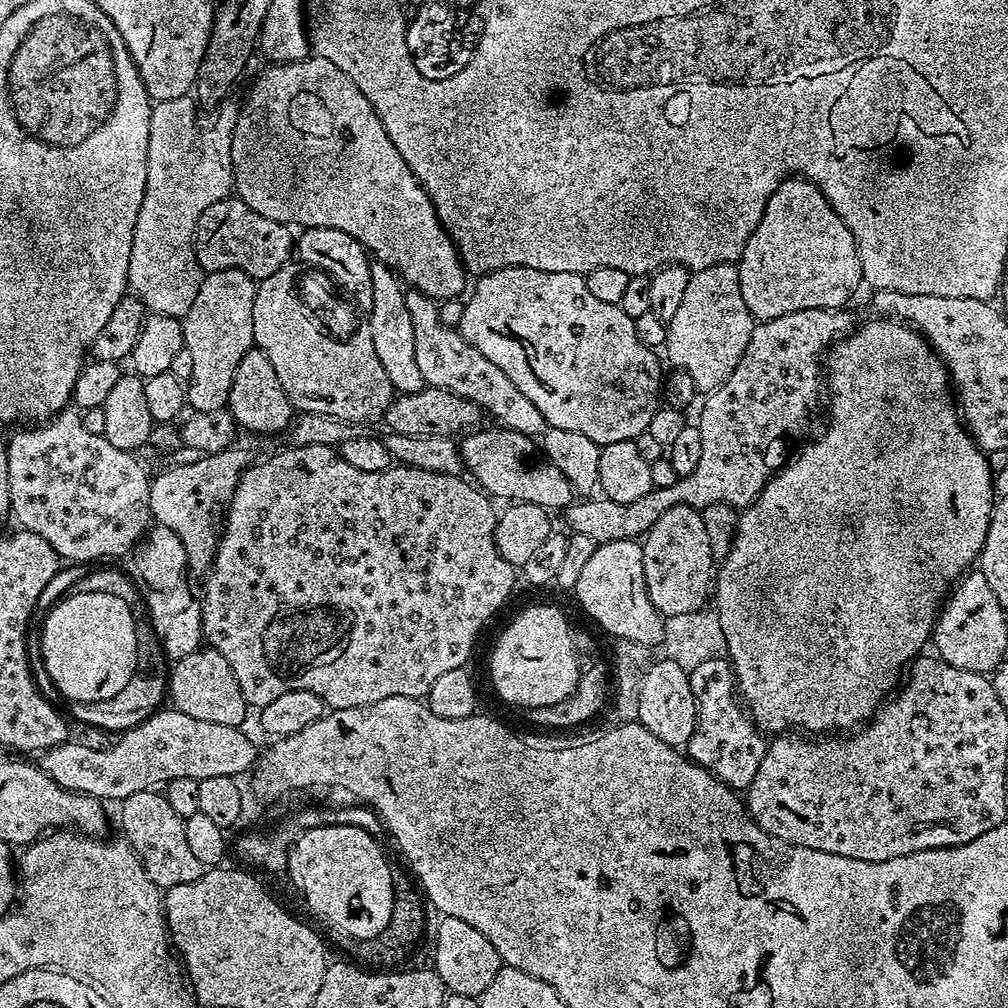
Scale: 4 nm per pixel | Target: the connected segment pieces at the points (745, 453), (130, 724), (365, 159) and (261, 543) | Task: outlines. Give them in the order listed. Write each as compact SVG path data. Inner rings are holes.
M819 308L818 310L798 310L794 314L782 314L782 318L761 320L753 327L750 342L746 345L746 354L742 362L734 366L734 374L722 386L703 397L704 409L700 412L698 427L702 434L702 459L694 474L681 476L669 488L655 488L646 498L634 502L614 502L603 498L580 498L568 505L563 513L568 523L569 533L577 532L586 538L594 538L596 545L623 540L639 541L670 510L679 504L691 508L706 509L711 504L728 504L737 510L751 506L758 494L770 479L770 471L760 460L768 456L772 443L779 436L788 436L812 411L816 403L822 400L822 353L831 348L837 340L843 340L853 331L852 316L848 310Z
M148 622L137 623L136 626L136 651L138 659L136 661L136 673L114 694L114 698L106 698L102 702L90 702L89 704L73 703L73 721L81 720L84 724L89 724L92 728L105 728L112 734L123 734L129 728L136 728L146 718L150 718L165 703L168 691L168 673L170 671L169 661L166 659L163 647L159 638Z
M315 54L309 55L307 60L296 60L292 64L273 63L268 67L272 68L266 69L253 82L252 93L249 94L248 101L243 101L240 117L234 126L232 183L238 199L246 202L246 206L250 206L250 210L262 214L262 218L274 218L274 222L282 222L289 226L300 224L301 229L333 228L342 230L342 234L350 234L350 238L357 240L379 263L392 269L409 289L426 294L431 300L443 302L459 297L460 291L464 288L466 264L460 259L458 246L452 241L449 229L444 227L437 216L436 205L429 198L428 189L420 185L419 178L412 173L410 166L406 166L402 154L398 154L398 146L394 146L394 142L390 142L388 132L382 126L374 106L362 94L362 90L358 90L358 86L354 86L354 82L350 82L350 78L346 78L346 74L342 74L342 70L338 70L338 66L334 66L334 62L326 62L326 58Z
M288 446L285 452L261 464L249 463L226 505L216 556L203 577L203 639L207 647L218 650L218 654L230 662L230 670L234 670L234 678L238 678L238 690L242 690L246 704L256 710L270 706L270 702L286 694L286 690L310 690L318 694L329 709L369 708L374 702L382 702L382 698L427 697L430 686L434 686L439 676L469 663L467 660L476 648L480 631L511 598L516 576L518 580L517 569L506 562L496 545L498 512L492 509L491 503L493 501L475 483L460 476L403 466L393 466L385 472L357 470L340 456L336 448L330 446Z

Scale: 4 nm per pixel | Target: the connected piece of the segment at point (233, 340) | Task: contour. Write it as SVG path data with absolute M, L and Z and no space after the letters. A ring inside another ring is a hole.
M237 268L209 272L201 279L198 298L194 298L194 306L182 318L184 348L190 350L194 361L194 374L186 388L192 412L213 412L229 403L234 370L238 370L242 354L254 346L252 311L256 286L257 281Z

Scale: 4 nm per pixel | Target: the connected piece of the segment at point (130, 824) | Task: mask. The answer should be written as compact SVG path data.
M163 791L135 792L130 794L130 798L119 801L118 808L120 808L120 828L124 831L121 832L123 839L127 840L130 847L135 850L136 857L142 862L150 882L154 882L157 888L167 890L174 886L182 886L204 875L206 871L204 865L198 862L198 858L194 858L186 842L185 820L174 814L174 809L170 807L170 802L166 802Z

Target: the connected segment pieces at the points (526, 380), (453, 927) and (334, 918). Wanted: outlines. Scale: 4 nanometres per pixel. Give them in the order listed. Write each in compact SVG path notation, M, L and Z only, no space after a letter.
M494 268L483 273L484 276L476 284L476 289L472 292L472 297L467 297L464 303L462 318L458 325L458 331L478 354L483 354L485 358L490 358L498 370L506 373L506 378L542 410L542 418L548 428L557 428L558 430L578 430L578 434L586 434L590 442L601 446L610 442L626 442L635 440L636 437L647 432L650 426L650 418L654 418L656 409L662 404L662 385L666 375L665 369L660 369L660 360L655 351L650 349L638 338L636 321L630 318L620 308L619 304L607 304L594 298L586 286L583 275L576 270L545 270L543 268Z
M440 916L438 922L440 925L436 928L436 949L432 952L433 962L431 961L438 978L449 993L478 998L486 990L486 986L494 982L494 974L498 974L502 967L498 950L494 950L486 934L474 930L474 926L470 926L470 922L462 922L462 918Z
M322 825L306 829L288 854L287 875L304 895L309 910L334 931L352 936L353 941L374 938L390 922L393 865L388 864L379 843L377 837L354 826Z

